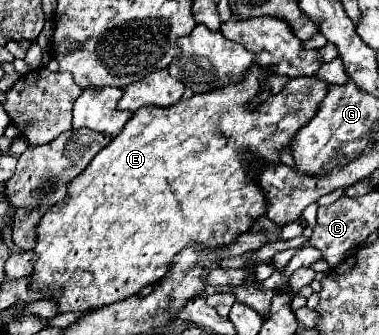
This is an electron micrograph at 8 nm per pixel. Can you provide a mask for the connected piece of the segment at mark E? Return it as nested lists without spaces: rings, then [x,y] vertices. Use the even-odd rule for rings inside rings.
[[[253,64],[251,70],[245,72],[243,80],[231,84],[231,86],[223,86],[219,90],[211,90],[211,92],[203,92],[203,94],[193,94],[189,100],[179,100],[177,104],[169,106],[169,108],[159,108],[153,104],[147,104],[143,108],[139,108],[133,118],[127,122],[127,126],[121,130],[119,136],[115,136],[111,140],[111,144],[107,148],[103,148],[87,166],[87,170],[75,178],[75,182],[71,182],[71,186],[67,188],[67,198],[61,204],[55,204],[53,208],[47,210],[47,214],[43,216],[39,228],[37,228],[37,246],[35,246],[35,254],[39,256],[35,262],[35,270],[31,276],[31,288],[41,286],[41,290],[45,294],[55,296],[53,300],[59,304],[61,312],[71,312],[71,310],[87,310],[87,308],[103,308],[109,306],[117,300],[125,300],[133,294],[137,294],[141,288],[155,284],[159,280],[165,278],[165,274],[169,272],[169,268],[173,266],[173,258],[187,246],[193,244],[201,244],[201,248],[205,246],[225,246],[229,242],[233,242],[239,234],[247,232],[253,222],[257,218],[261,218],[267,212],[267,198],[263,194],[263,190],[259,188],[259,184],[249,176],[249,168],[245,166],[245,154],[251,154],[251,158],[255,162],[263,162],[263,164],[277,164],[279,160],[279,152],[289,148],[293,142],[293,134],[295,130],[299,130],[301,126],[307,126],[307,122],[313,118],[313,114],[319,110],[321,100],[327,96],[327,88],[329,84],[319,80],[319,78],[291,78],[283,90],[275,96],[269,96],[267,100],[259,102],[257,106],[249,106],[255,96],[263,90],[261,82],[267,80],[271,74],[275,72],[275,68],[263,68],[259,64]]]

